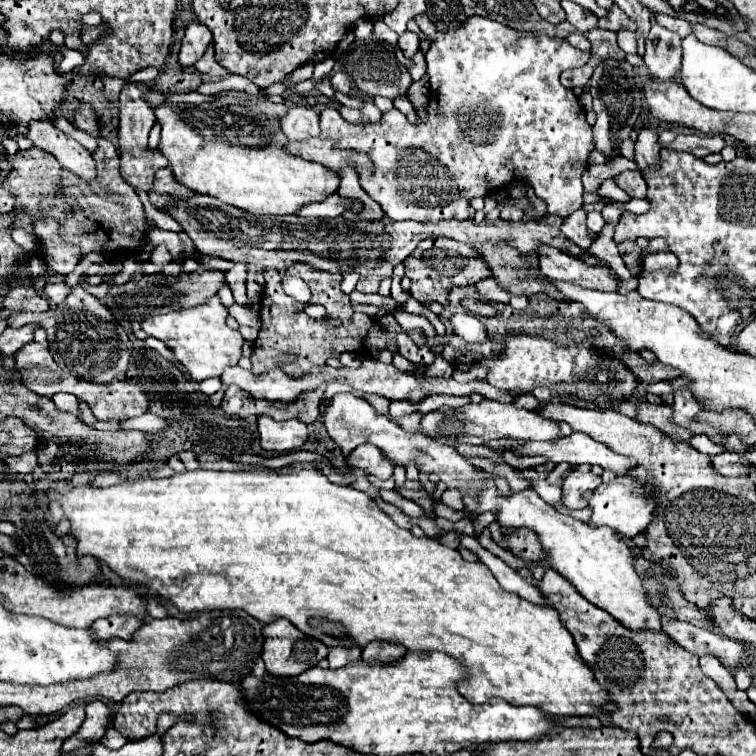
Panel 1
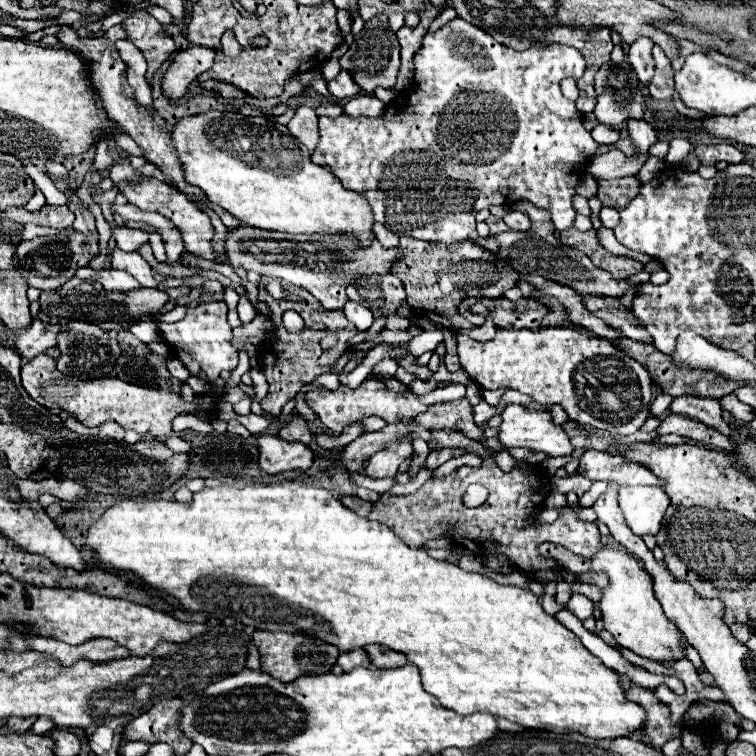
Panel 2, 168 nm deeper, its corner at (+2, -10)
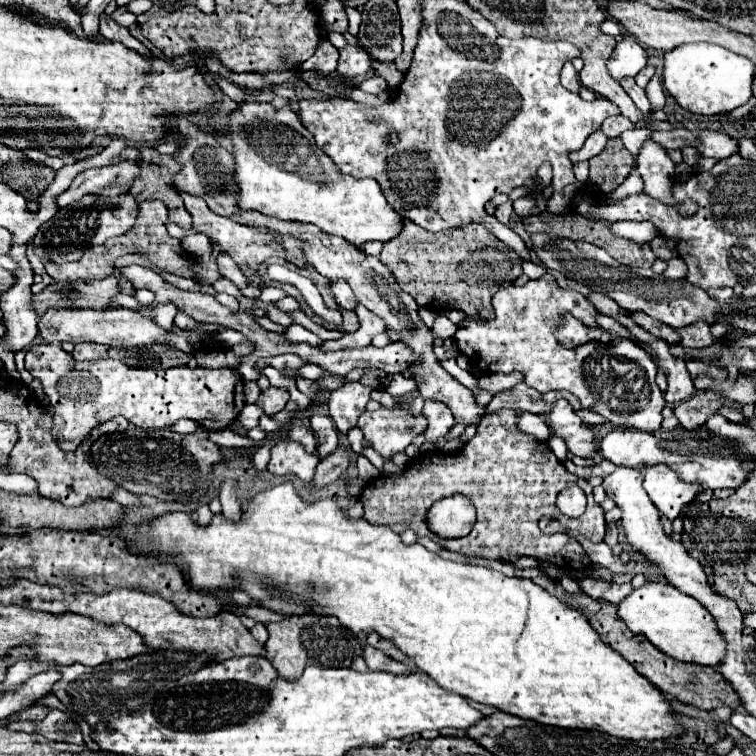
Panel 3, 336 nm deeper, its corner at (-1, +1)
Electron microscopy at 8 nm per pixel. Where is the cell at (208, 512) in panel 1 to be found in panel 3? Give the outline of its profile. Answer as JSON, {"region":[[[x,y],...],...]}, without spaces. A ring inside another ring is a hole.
{"region":[[[280,483],[268,491],[258,493],[254,499],[250,499],[248,509],[242,511],[242,521],[240,523],[232,523],[228,521],[224,515],[214,515],[212,523],[208,527],[202,527],[198,523],[192,521],[190,515],[186,513],[166,513],[156,521],[150,521],[148,525],[140,525],[138,529],[142,535],[150,537],[158,549],[162,549],[162,553],[172,555],[172,557],[182,557],[186,561],[186,565],[190,567],[190,583],[194,589],[198,591],[214,591],[214,589],[244,589],[254,603],[258,603],[260,607],[272,609],[280,615],[306,615],[306,613],[314,613],[314,615],[334,615],[340,619],[340,623],[344,627],[348,627],[352,633],[372,633],[376,631],[380,637],[386,637],[390,641],[394,641],[398,645],[398,649],[402,649],[412,663],[428,673],[438,685],[442,685],[446,691],[458,693],[466,699],[484,703],[484,705],[492,705],[504,713],[510,713],[514,717],[520,719],[530,719],[542,725],[550,725],[550,727],[566,727],[566,729],[588,729],[588,731],[600,731],[618,739],[668,739],[668,737],[678,737],[684,733],[682,723],[676,719],[676,713],[672,711],[668,699],[662,695],[662,691],[656,685],[650,685],[650,681],[646,681],[646,677],[642,677],[620,653],[614,653],[614,649],[610,649],[610,645],[602,643],[598,633],[594,633],[592,625],[586,621],[586,617],[582,613],[578,613],[578,609],[568,607],[566,603],[562,603],[558,597],[550,595],[546,589],[538,587],[536,583],[532,583],[530,579],[518,579],[518,577],[506,577],[500,571],[492,571],[486,567],[478,567],[478,565],[462,565],[462,563],[454,563],[454,561],[446,561],[442,559],[438,553],[430,553],[426,547],[414,543],[414,545],[404,545],[400,541],[400,537],[396,533],[392,533],[388,527],[380,527],[380,525],[370,525],[366,519],[358,519],[358,521],[350,521],[336,505],[334,497],[328,499],[320,499],[318,503],[306,503],[302,501],[302,497],[296,493],[292,483]]]}

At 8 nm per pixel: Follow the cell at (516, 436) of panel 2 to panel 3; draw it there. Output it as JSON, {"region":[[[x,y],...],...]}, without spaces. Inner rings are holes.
{"region":[[[560,399],[554,403],[554,409],[546,413],[548,425],[554,431],[554,435],[562,437],[570,449],[572,455],[582,459],[592,459],[598,453],[596,435],[590,425],[580,421],[576,411],[570,407],[566,399]]]}

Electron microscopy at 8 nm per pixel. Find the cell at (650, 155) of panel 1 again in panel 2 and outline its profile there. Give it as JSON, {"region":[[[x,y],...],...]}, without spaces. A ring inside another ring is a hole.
{"region":[[[629,120],[627,122],[629,128],[629,138],[635,144],[635,154],[647,154],[649,148],[657,142],[657,132],[653,130],[651,124],[643,122],[643,120]]]}

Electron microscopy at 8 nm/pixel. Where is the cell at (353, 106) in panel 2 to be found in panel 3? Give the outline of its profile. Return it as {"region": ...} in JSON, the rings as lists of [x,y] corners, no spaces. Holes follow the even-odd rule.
{"region":[[[372,75],[372,77],[364,79],[358,87],[360,87],[362,91],[366,91],[366,93],[372,93],[372,95],[378,95],[378,93],[382,93],[382,91],[386,91],[386,89],[388,89],[386,79],[384,79],[384,77],[380,77],[380,75]]]}

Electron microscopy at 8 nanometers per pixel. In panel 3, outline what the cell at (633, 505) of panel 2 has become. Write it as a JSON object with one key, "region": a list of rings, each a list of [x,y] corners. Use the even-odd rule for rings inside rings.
{"region":[[[668,465],[648,467],[644,471],[644,489],[660,513],[670,521],[674,521],[682,507],[694,501],[694,497],[702,491],[698,483],[684,483]]]}

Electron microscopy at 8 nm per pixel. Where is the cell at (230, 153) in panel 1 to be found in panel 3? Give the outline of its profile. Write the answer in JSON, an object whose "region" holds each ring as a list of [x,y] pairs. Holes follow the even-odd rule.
{"region":[[[242,103],[238,111],[230,113],[230,131],[226,139],[234,145],[236,183],[240,187],[238,201],[242,209],[254,209],[262,215],[314,223],[330,235],[344,237],[348,243],[360,247],[366,241],[390,241],[402,231],[402,215],[386,201],[374,179],[356,179],[344,175],[336,163],[316,145],[314,135],[298,121],[294,111],[284,105],[274,109],[272,103]]]}

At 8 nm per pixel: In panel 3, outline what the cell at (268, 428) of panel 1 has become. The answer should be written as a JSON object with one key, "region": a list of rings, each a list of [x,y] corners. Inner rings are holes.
{"region":[[[284,439],[272,447],[272,459],[268,463],[268,471],[274,475],[296,475],[300,481],[308,483],[314,477],[318,461],[320,459],[316,455],[306,453],[300,443]]]}

